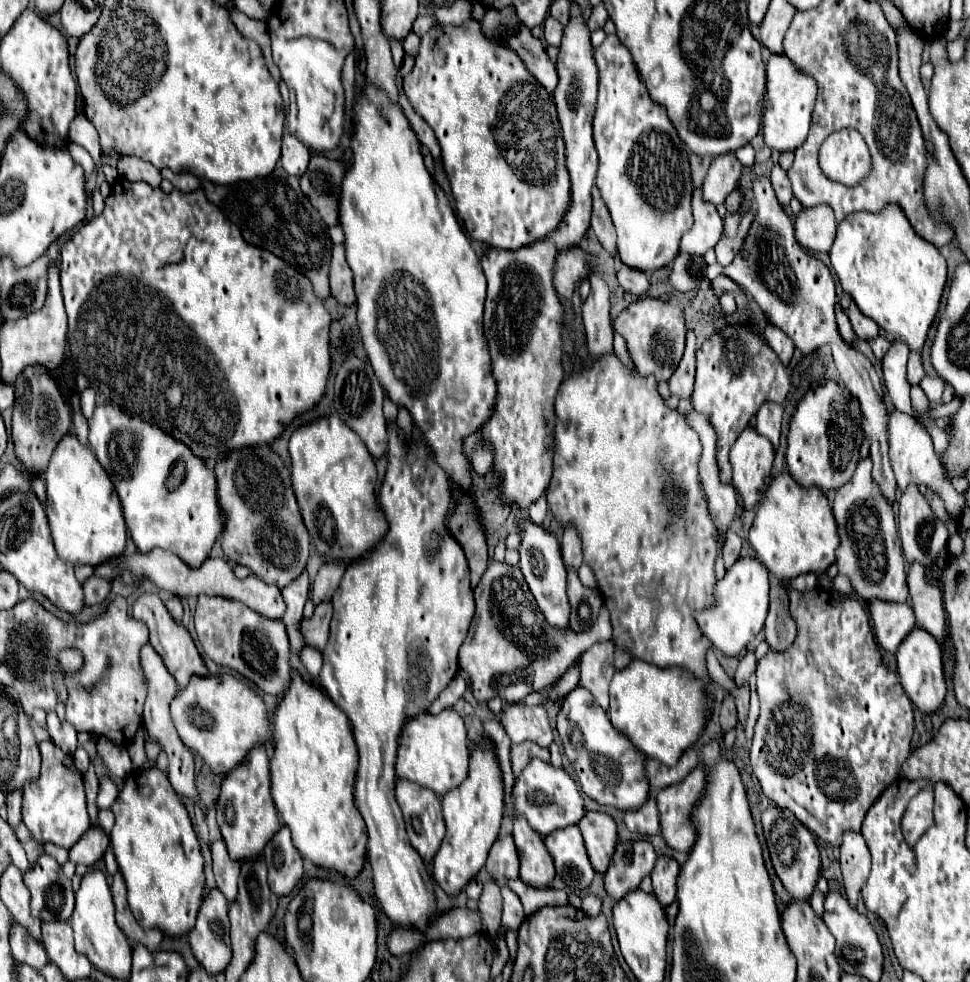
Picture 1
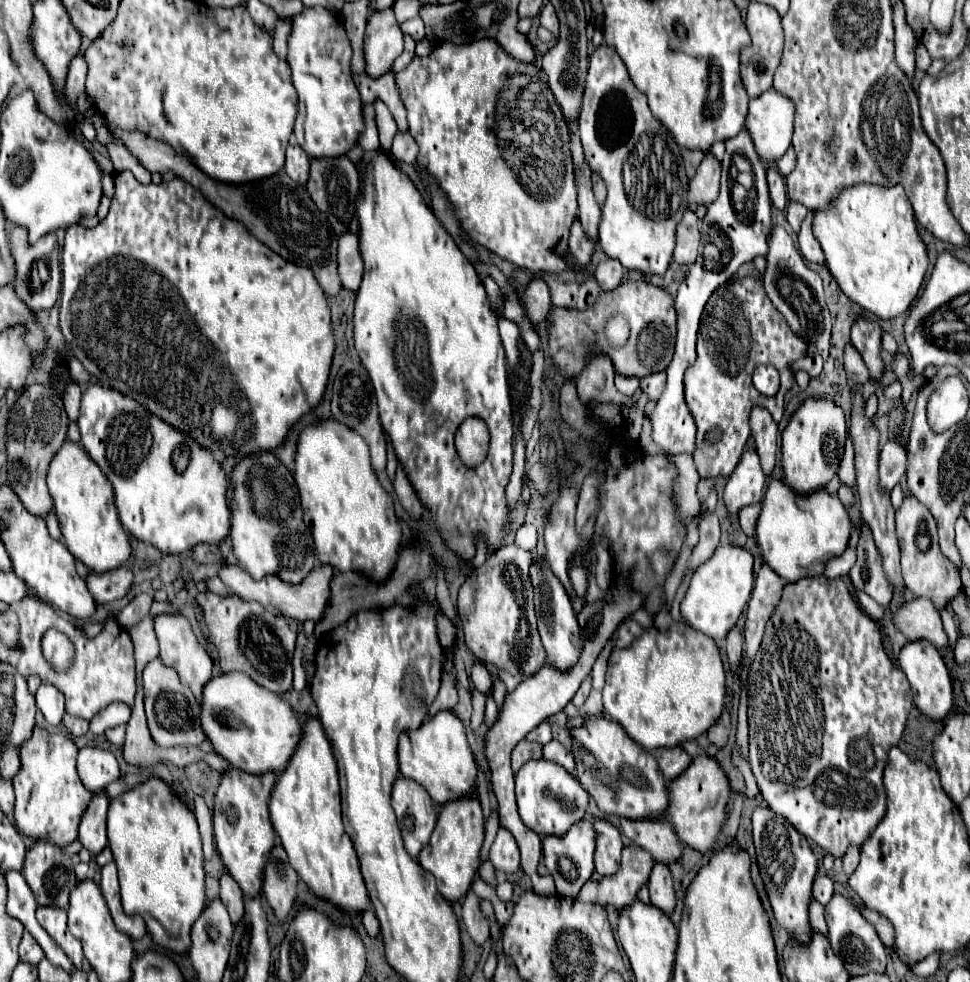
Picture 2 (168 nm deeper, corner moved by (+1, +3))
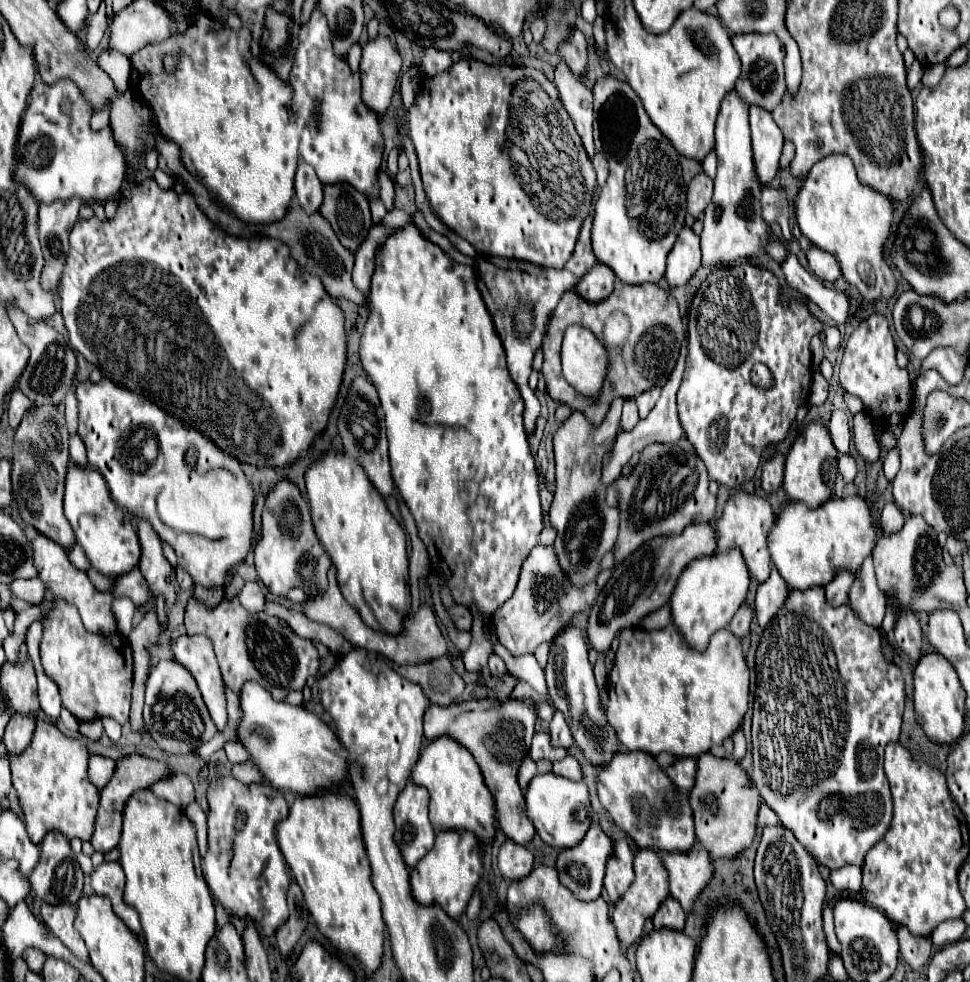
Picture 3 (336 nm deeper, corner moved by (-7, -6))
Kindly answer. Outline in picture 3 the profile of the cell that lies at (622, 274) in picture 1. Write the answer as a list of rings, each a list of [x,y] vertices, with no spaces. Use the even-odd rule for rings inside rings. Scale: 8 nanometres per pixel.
[[[596,263],[588,273],[584,273],[578,279],[574,289],[582,299],[596,303],[596,301],[606,299],[612,293],[614,283],[616,283],[616,279],[614,279],[612,269],[606,269],[606,265]]]

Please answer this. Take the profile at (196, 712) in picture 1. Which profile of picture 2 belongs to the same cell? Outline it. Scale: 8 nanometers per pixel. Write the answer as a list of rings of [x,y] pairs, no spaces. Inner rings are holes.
[[[240,672],[220,674],[204,686],[200,722],[214,752],[224,758],[230,768],[248,774],[284,770],[302,730],[288,704]]]

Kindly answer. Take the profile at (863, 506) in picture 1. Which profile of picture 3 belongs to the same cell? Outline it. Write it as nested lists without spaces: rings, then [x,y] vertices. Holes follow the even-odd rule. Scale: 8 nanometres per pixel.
[[[862,565],[856,581],[848,591],[848,605],[856,617],[860,617],[872,627],[880,627],[886,611],[886,599],[878,589],[872,565]]]

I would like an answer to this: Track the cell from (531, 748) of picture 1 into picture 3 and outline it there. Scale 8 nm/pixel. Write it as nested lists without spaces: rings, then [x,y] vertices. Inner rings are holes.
[[[526,757],[526,759],[522,761],[522,765],[520,765],[520,771],[518,771],[518,783],[520,783],[520,787],[526,789],[528,783],[530,783],[530,779],[532,779],[536,773],[538,773],[538,765],[536,765],[530,757]]]

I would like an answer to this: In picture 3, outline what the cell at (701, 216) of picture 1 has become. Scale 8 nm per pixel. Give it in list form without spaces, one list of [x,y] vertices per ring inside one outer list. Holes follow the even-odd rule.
[[[684,227],[678,235],[672,251],[668,253],[664,281],[670,289],[686,285],[700,267],[700,237],[690,229]]]

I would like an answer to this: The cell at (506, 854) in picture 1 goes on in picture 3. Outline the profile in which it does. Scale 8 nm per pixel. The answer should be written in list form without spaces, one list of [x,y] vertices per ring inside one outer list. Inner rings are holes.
[[[506,839],[498,853],[498,869],[504,879],[520,881],[530,875],[534,863],[534,855],[526,845],[518,845],[510,839]]]

